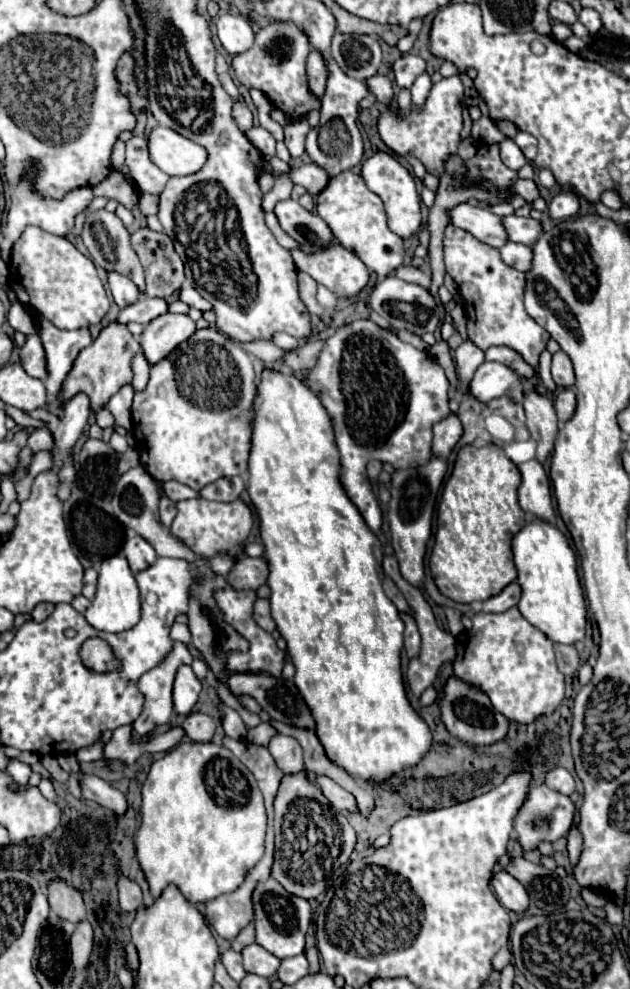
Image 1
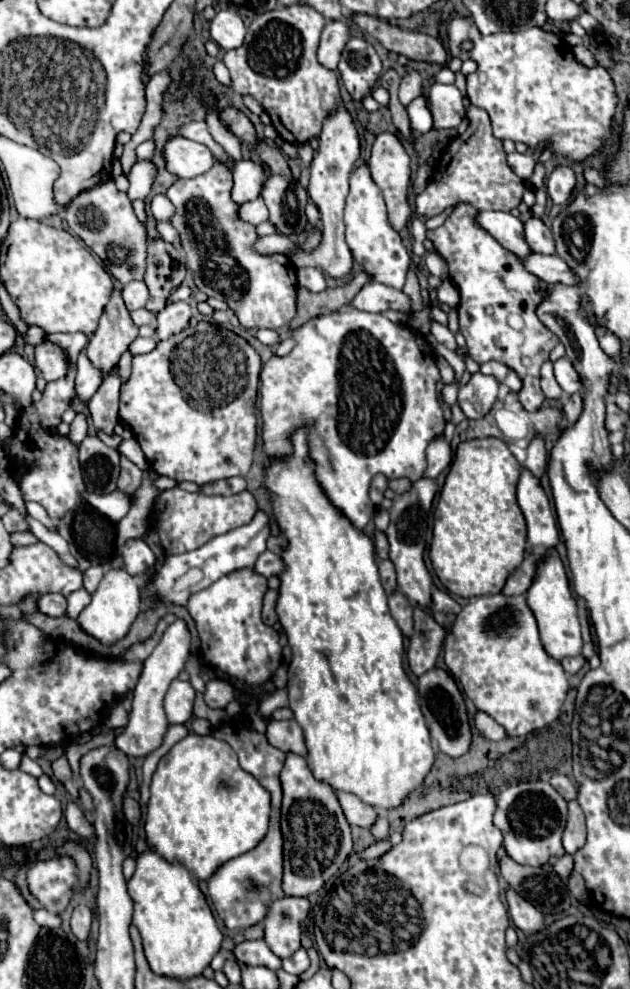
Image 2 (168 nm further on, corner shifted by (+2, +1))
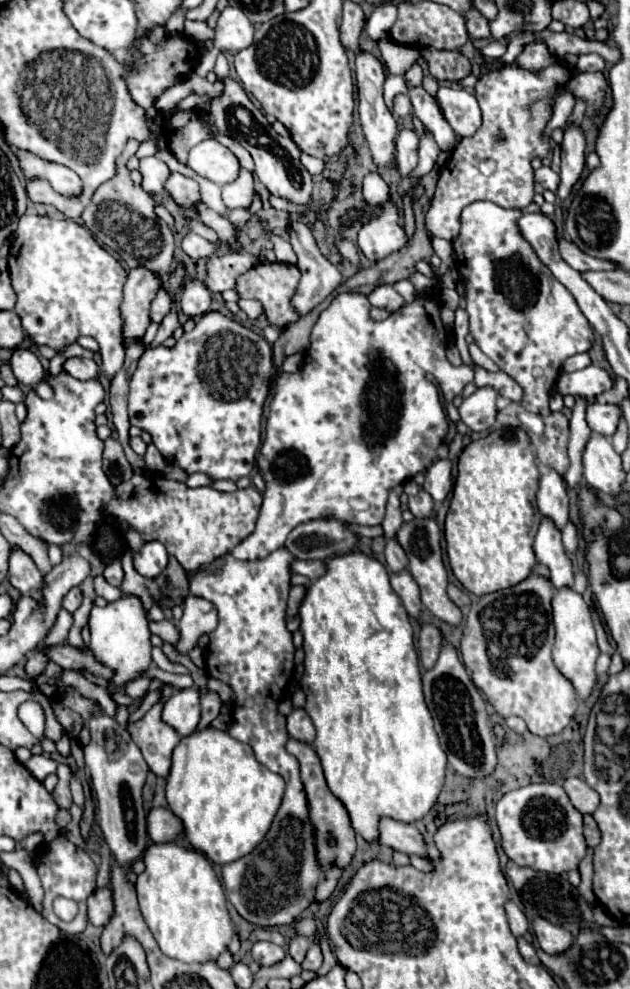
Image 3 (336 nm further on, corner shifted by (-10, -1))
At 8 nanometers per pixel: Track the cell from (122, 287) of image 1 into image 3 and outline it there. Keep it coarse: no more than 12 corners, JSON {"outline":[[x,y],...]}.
{"outline":[[160,288],[150,304],[152,322],[162,322],[170,296]]}

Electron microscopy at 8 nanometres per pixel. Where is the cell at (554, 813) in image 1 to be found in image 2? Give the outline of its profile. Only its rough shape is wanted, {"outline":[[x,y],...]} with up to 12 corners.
{"outline":[[530,780],[496,796],[506,854],[542,866],[566,854],[566,800]]}

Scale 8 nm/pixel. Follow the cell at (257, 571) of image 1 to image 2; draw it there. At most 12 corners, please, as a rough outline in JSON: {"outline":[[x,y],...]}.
{"outline":[[262,552],[254,570],[266,578],[284,572],[284,560],[278,554]]}

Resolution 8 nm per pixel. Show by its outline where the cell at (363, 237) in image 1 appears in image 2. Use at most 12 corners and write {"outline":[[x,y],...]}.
{"outline":[[368,164],[350,176],[344,224],[354,260],[402,290],[410,256]]}

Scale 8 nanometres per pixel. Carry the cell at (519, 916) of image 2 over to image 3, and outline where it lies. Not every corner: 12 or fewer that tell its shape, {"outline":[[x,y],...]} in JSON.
{"outline":[[534,916],[532,930],[550,954],[566,950],[572,936],[560,924]]}

